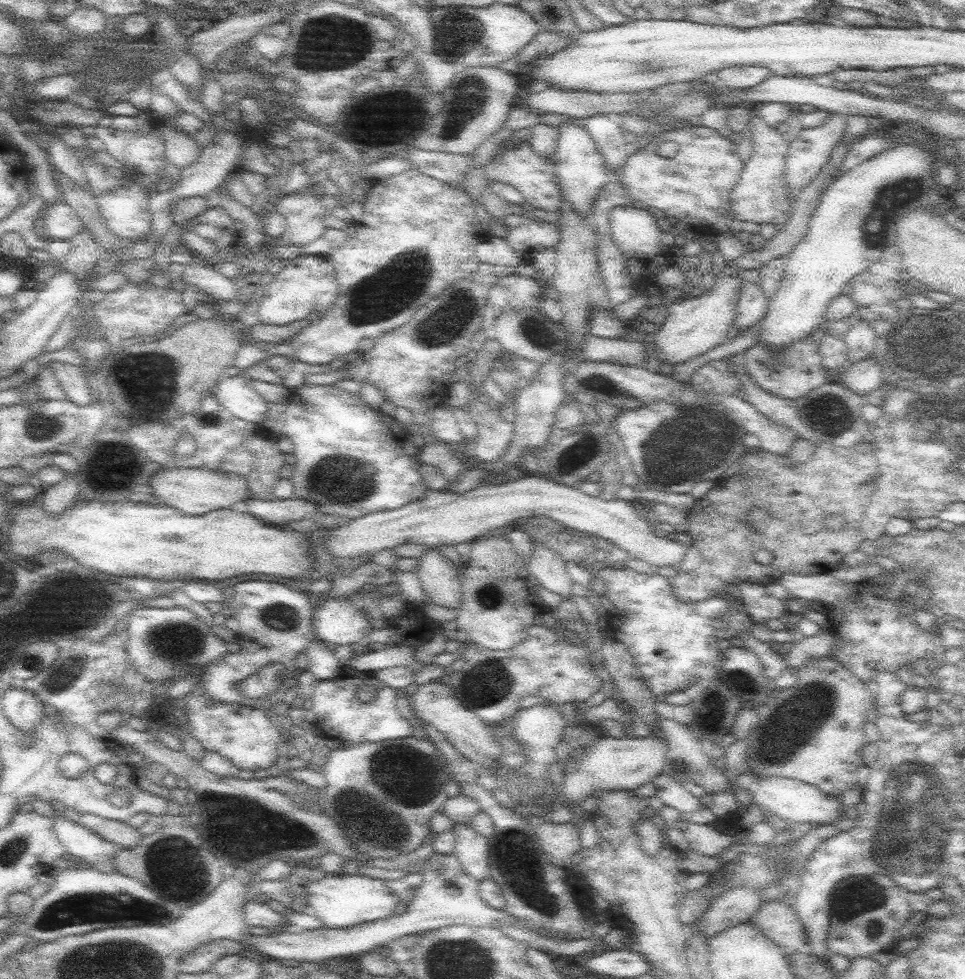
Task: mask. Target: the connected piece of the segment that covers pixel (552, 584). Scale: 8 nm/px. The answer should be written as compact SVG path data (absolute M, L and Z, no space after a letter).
M542 543L531 544L532 556L530 562L527 563L530 574L533 574L546 590L560 594L565 600L572 599L574 581L566 571L565 558Z

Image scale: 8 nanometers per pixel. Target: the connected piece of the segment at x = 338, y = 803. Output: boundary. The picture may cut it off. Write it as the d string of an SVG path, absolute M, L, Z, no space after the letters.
M423 734L406 739L383 740L379 743L352 743L350 747L334 747L317 763L327 778L327 787L320 800L321 808L341 825L351 846L372 859L389 859L418 850L426 836L432 836L430 818L442 811L449 799L453 776L444 756Z

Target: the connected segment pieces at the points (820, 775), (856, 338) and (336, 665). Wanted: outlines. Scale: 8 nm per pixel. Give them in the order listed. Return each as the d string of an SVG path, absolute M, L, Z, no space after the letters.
M829 655L815 661L810 660L795 671L797 672L795 686L783 688L775 694L775 697L762 698L755 704L757 723L749 733L750 748L744 770L744 774L754 772L755 777L751 779L748 789L756 789L758 777L784 776L787 780L804 781L813 784L826 794L841 797L863 782L861 777L861 769L864 767L863 748L872 735L872 718L867 712L875 707L875 686L856 678L851 670Z
M867 320L859 321L848 329L843 338L847 344L847 365L866 360L874 354L877 335Z
M318 638L314 644L308 644L304 657L309 660L307 670L314 674L318 681L334 678L343 664L334 656L333 648Z

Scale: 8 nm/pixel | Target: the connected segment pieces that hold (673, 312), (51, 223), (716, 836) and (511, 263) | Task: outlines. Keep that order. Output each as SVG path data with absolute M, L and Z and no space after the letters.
M719 273L716 286L703 294L689 299L675 300L669 308L669 314L660 331L650 334L657 344L658 352L664 354L663 363L677 364L690 361L695 356L706 354L726 341L726 336L737 317L737 304L742 289L742 275L724 275Z
M55 202L44 211L46 214L39 223L46 228L50 240L68 241L85 228L78 211L66 202Z
M687 821L688 827L684 830L684 834L689 842L689 846L700 854L708 857L716 857L722 854L730 844L734 842L740 843L737 834L724 834L720 828L710 824L694 824Z
M493 234L477 246L476 256L479 264L498 266L502 278L511 276L518 270L518 266L524 264L523 256L511 247L506 238Z

